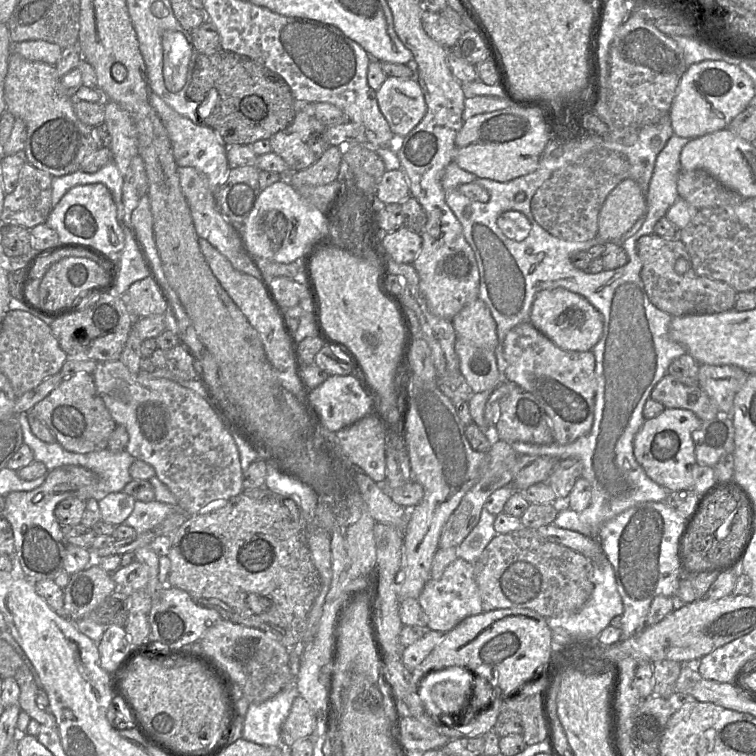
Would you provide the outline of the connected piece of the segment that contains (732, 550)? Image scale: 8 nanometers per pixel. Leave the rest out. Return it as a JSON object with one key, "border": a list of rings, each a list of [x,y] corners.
{"border":[[[734,488],[716,491],[708,497],[681,540],[681,566],[690,572],[716,570],[722,573],[739,559],[748,536],[748,505]]]}

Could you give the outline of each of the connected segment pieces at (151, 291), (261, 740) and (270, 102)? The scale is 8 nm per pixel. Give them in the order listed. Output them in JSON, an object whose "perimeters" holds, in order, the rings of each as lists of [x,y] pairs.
{"perimeters":[[[[152,275],[134,282],[121,297],[133,318],[164,315],[167,309],[167,301]]],[[[292,679],[270,699],[261,703],[250,703],[244,717],[241,738],[261,746],[281,745],[282,725],[298,695],[296,679]]],[[[221,48],[215,52],[198,54],[186,99],[197,106],[197,113],[204,122],[200,126],[211,128],[225,145],[250,145],[258,140],[269,140],[288,127],[296,114],[295,99],[281,76],[245,56]]]]}

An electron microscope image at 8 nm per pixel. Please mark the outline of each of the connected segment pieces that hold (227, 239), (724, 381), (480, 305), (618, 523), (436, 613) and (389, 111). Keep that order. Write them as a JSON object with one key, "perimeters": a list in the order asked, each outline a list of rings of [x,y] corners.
{"perimeters":[[[[178,167],[177,173],[181,190],[190,208],[197,235],[223,254],[236,270],[259,279],[260,270],[245,250],[237,229],[220,212],[208,177],[204,173],[189,167]]],[[[699,364],[699,387],[706,392],[719,412],[732,416],[734,397],[743,386],[748,373],[736,365]]],[[[480,298],[466,305],[451,322],[457,337],[474,346],[494,351],[500,344],[495,320]]],[[[644,502],[631,507],[607,521],[597,540],[611,563],[617,590],[623,601],[621,640],[638,635],[646,628],[646,617],[657,596],[674,596],[680,580],[678,545],[684,518],[667,503]]],[[[458,558],[449,564],[439,579],[430,578],[418,602],[428,617],[428,628],[442,632],[451,631],[461,621],[483,612],[479,589],[475,580],[474,565]]],[[[387,77],[376,91],[376,99],[396,138],[408,135],[426,113],[423,92],[414,78]]]]}

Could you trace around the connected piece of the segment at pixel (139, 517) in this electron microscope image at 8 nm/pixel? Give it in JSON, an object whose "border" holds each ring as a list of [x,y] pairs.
{"border":[[[153,500],[151,502],[135,501],[131,515],[124,522],[137,534],[145,533],[161,524],[170,514],[178,510],[173,506]]]}

